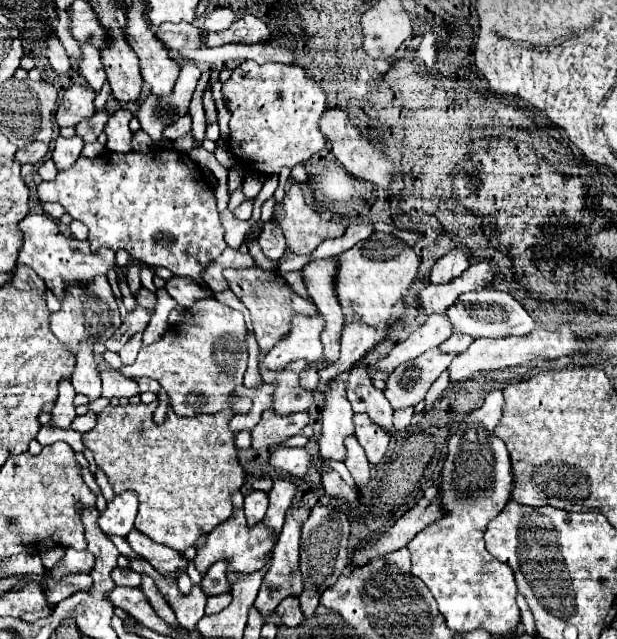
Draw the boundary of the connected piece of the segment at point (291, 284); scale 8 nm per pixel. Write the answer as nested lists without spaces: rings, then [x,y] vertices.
[[[290,271],[290,273],[284,273],[284,283],[290,291],[296,291],[296,295],[304,297],[310,301],[310,295],[306,291],[306,285],[304,285],[304,279],[302,279],[302,271]]]

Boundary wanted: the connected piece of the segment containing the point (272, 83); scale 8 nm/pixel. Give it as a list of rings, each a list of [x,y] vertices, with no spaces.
[[[240,63],[230,79],[222,87],[222,95],[226,97],[226,107],[230,111],[230,137],[228,145],[236,157],[236,163],[250,169],[250,173],[276,175],[282,167],[294,167],[298,163],[306,163],[314,153],[324,147],[324,135],[318,127],[318,99],[324,99],[324,91],[306,77],[306,73],[296,65],[284,63]]]

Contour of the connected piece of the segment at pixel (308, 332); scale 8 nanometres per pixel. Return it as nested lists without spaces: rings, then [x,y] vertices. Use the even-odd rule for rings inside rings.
[[[296,313],[290,321],[290,331],[280,339],[272,351],[262,355],[262,365],[274,373],[282,371],[292,361],[304,359],[308,365],[324,363],[324,347],[320,335],[324,331],[324,317],[312,315],[306,317]]]

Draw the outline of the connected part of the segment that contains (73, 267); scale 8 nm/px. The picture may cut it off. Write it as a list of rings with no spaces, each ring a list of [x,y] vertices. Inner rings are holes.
[[[26,215],[20,221],[20,231],[22,231],[22,247],[18,251],[18,263],[32,267],[38,277],[44,279],[46,287],[56,295],[58,301],[62,301],[64,289],[58,287],[68,287],[68,285],[82,285],[82,283],[92,283],[96,275],[108,275],[114,263],[114,251],[112,249],[100,249],[100,251],[90,251],[88,241],[78,241],[74,237],[66,237],[58,231],[58,225],[54,219],[48,215]]]

